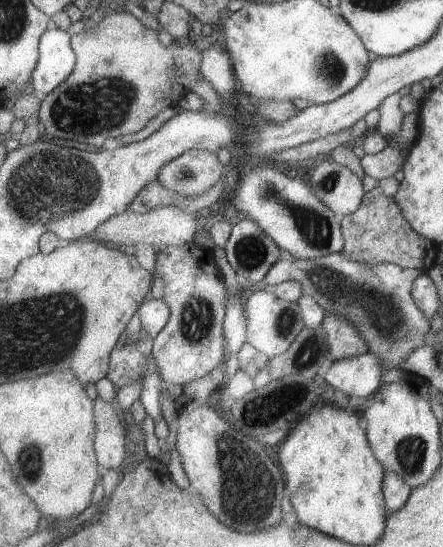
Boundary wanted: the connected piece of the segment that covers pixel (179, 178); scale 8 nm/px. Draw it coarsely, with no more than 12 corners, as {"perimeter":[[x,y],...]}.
{"perimeter":[[194,149],[167,163],[160,183],[199,198],[222,180],[217,152]]}

